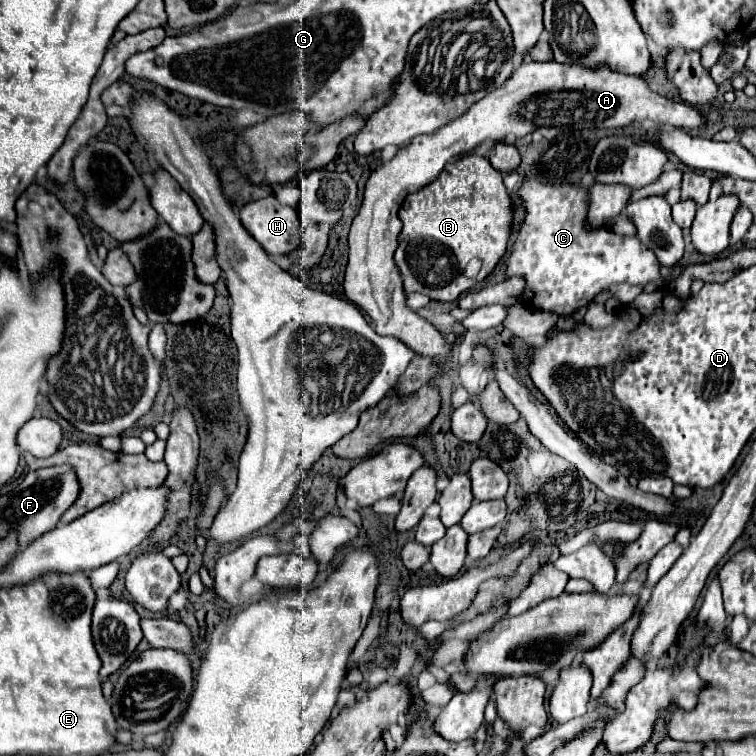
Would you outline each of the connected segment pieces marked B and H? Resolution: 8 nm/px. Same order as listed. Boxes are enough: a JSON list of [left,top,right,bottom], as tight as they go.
[[394,142,520,302],[240,196,302,256]]

